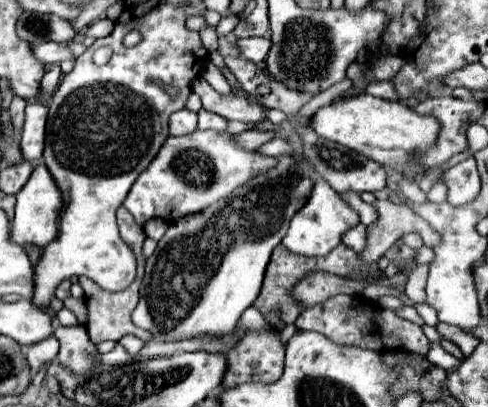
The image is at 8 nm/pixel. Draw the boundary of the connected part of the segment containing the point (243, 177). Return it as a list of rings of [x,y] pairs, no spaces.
[[[194,131],[182,137],[168,137],[152,163],[140,173],[122,205],[140,225],[152,217],[160,217],[170,223],[172,217],[178,219],[188,213],[204,211],[212,203],[220,201],[220,197],[244,185],[250,177],[274,165],[274,157],[264,157],[256,151],[236,147],[228,133]]]

